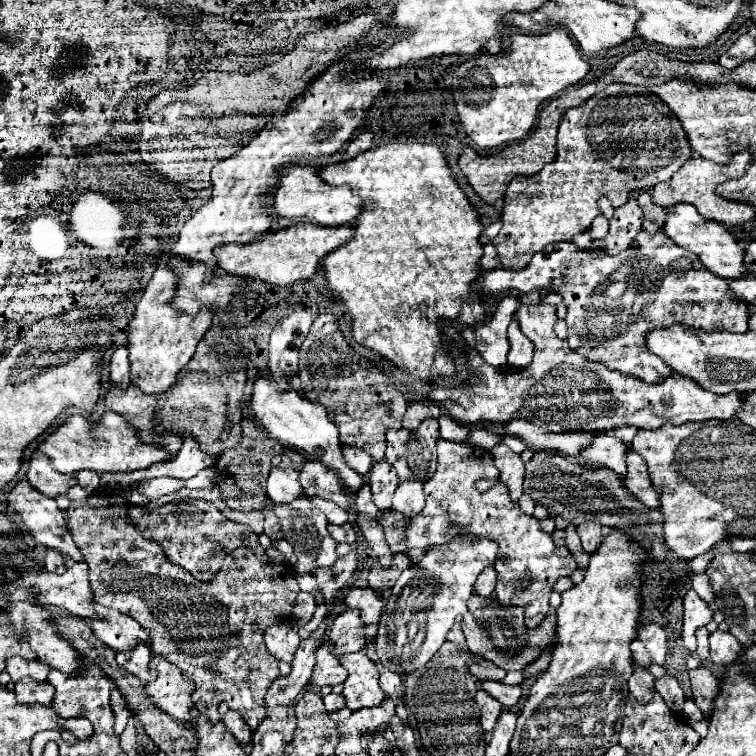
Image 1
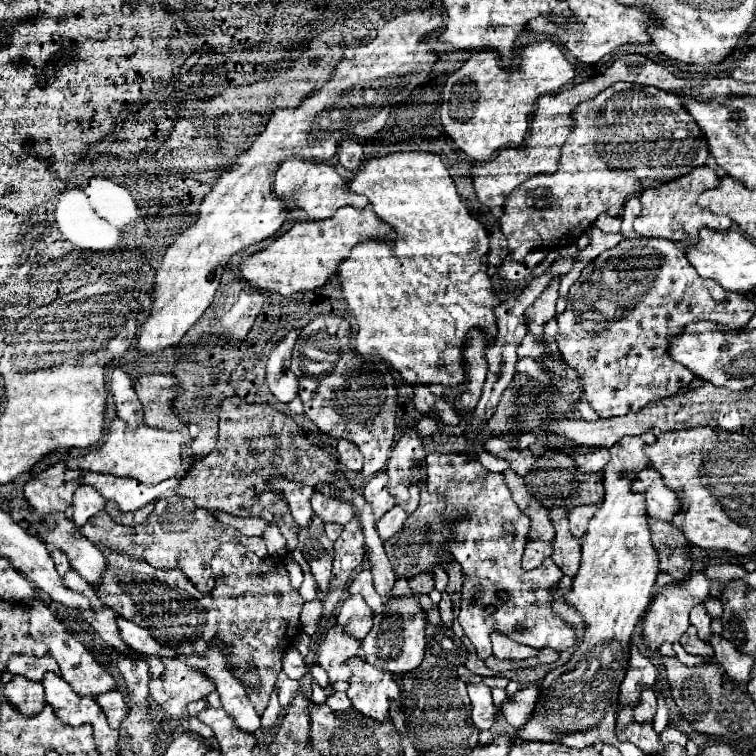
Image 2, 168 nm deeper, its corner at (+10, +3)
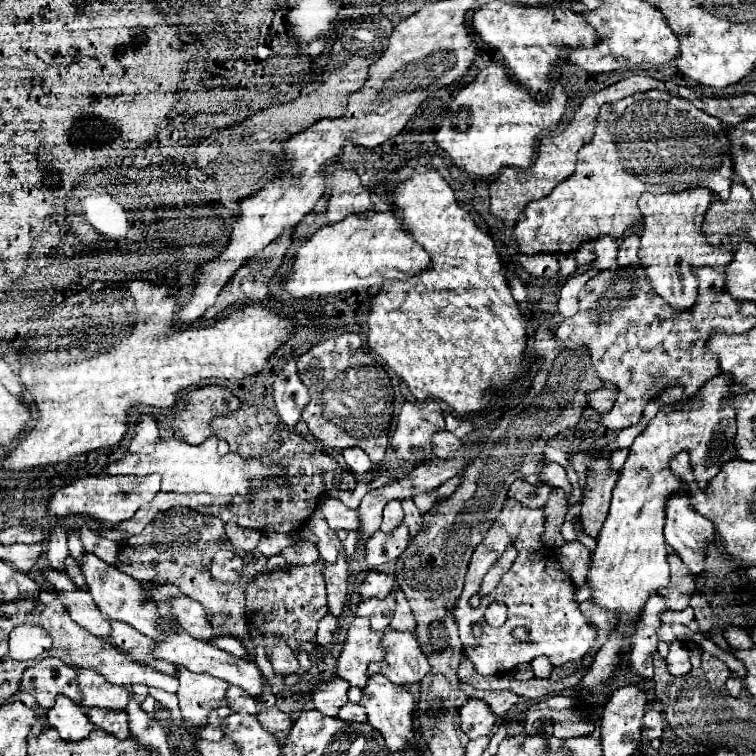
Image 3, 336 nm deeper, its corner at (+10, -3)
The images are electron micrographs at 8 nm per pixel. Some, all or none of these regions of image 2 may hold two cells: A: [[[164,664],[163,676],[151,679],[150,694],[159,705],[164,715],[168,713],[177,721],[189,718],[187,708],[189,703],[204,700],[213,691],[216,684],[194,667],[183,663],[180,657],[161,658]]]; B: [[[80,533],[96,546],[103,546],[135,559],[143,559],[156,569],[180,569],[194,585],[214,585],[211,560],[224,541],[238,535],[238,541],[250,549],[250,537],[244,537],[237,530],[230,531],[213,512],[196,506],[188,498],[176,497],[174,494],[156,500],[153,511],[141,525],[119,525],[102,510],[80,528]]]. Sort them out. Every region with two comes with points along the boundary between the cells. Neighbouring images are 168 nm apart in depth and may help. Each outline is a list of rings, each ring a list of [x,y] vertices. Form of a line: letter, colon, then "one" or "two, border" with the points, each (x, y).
A: one
B: one

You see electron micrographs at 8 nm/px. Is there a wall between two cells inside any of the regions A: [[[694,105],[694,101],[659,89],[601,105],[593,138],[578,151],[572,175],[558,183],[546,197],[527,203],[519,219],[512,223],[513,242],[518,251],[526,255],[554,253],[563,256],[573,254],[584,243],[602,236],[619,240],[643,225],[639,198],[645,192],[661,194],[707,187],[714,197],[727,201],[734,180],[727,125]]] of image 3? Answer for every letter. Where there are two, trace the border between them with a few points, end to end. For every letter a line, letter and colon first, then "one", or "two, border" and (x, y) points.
A: one

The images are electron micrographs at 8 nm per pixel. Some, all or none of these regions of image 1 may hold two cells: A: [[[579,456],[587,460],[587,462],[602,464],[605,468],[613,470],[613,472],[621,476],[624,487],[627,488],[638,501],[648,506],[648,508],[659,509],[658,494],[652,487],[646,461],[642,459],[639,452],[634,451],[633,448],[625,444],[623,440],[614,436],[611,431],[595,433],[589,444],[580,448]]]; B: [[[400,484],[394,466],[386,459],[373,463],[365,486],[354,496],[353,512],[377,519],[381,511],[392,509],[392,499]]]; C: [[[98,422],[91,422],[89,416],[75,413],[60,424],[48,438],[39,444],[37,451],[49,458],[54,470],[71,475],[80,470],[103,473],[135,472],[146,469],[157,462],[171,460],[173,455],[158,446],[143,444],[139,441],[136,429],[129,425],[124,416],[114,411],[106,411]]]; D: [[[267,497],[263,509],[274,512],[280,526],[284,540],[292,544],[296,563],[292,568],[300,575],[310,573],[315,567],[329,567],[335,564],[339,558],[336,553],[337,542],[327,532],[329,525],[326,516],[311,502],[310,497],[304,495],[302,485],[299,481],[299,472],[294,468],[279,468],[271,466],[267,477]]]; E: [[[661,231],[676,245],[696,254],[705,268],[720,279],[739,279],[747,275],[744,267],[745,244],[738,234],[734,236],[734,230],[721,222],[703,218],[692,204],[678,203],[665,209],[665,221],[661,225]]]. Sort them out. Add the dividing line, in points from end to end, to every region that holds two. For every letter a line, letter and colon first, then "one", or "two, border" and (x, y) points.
A: two, border (629, 446), (624, 453), (626, 470), (622, 478)
B: two, border (367, 475), (371, 499), (381, 510)
C: one
D: two, border (303, 495), (298, 495), (287, 503), (276, 502), (271, 498)
E: one

